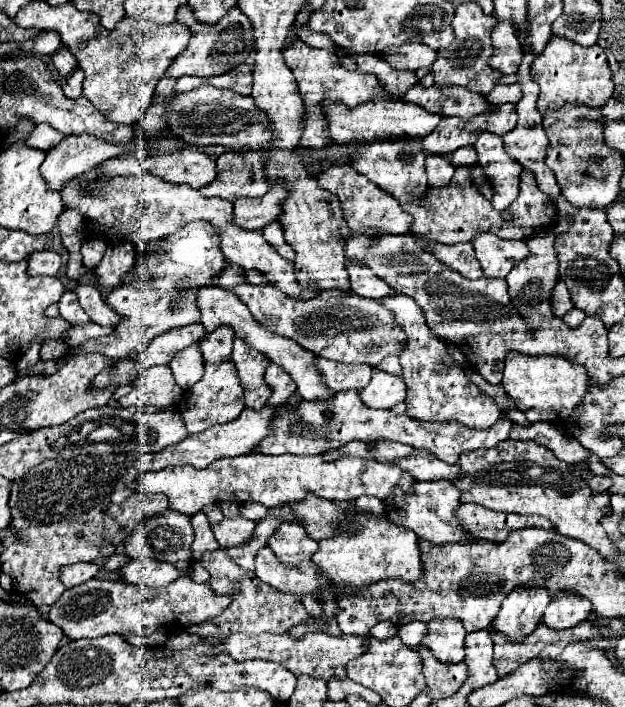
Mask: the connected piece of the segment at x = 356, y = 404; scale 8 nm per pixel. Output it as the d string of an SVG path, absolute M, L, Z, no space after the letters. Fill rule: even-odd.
M342 391L342 393L334 393L334 397L330 401L302 401L302 405L298 409L294 409L294 413L286 413L286 409L282 409L282 413L278 413L278 421L274 421L274 433L270 433L270 437L266 437L266 441L262 441L260 451L262 453L270 453L270 455L318 455L326 449L336 449L338 445L344 445L346 441L358 439L358 441L396 441L396 443L404 443L410 445L414 449L428 449L430 453L434 453L440 461L444 463L454 463L458 461L460 453L470 451L470 449L490 449L494 445L498 445L498 441L510 439L510 431L512 431L514 423L504 415L500 417L490 429L484 431L476 431L476 429L468 429L462 423L420 423L414 421L406 415L394 415L392 411L386 409L372 409L368 405L362 403L362 399L358 397L358 391Z

